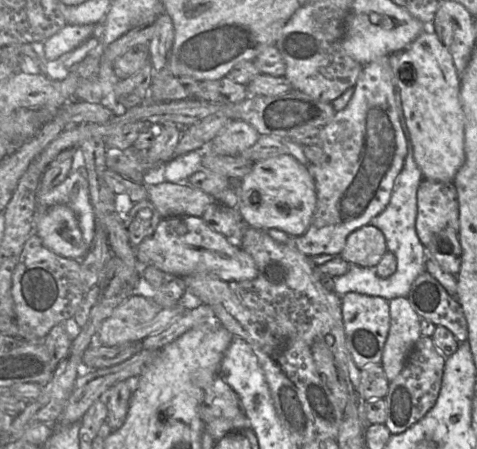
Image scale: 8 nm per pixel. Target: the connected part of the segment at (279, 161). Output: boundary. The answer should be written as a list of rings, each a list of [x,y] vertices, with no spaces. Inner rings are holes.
[[[290,154],[258,161],[250,173],[240,179],[237,208],[249,227],[266,231],[275,228],[291,237],[301,236],[312,222],[316,203],[315,182],[308,166],[301,164]]]

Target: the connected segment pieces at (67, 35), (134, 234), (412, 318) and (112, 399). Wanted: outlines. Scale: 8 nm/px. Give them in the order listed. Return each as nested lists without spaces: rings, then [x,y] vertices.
[[[67,23],[57,33],[43,42],[42,55],[48,61],[56,60],[92,37],[94,31],[95,25],[93,24]]]
[[[149,198],[133,203],[123,216],[131,246],[136,249],[144,239],[153,234],[161,220],[162,217]]]
[[[407,297],[389,301],[390,328],[384,345],[381,365],[388,381],[394,380],[403,369],[407,357],[421,337],[421,318]]]
[[[134,381],[118,382],[106,392],[105,400],[108,411],[105,422],[112,432],[117,431],[125,422]]]

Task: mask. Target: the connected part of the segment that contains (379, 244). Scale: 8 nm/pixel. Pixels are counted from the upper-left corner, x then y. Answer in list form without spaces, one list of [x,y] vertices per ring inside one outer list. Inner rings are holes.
[[[368,224],[347,237],[340,257],[351,264],[375,268],[386,252],[384,234],[374,225]]]

